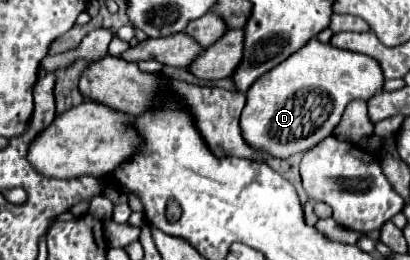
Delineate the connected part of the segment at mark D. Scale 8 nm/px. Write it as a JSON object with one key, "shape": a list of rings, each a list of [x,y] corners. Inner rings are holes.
{"shape":[[[309,39],[307,45],[259,77],[247,91],[241,135],[249,147],[271,157],[285,159],[303,153],[333,133],[349,101],[367,101],[381,87],[383,73],[375,59]]]}

